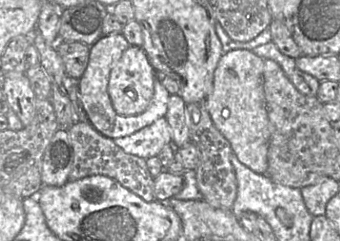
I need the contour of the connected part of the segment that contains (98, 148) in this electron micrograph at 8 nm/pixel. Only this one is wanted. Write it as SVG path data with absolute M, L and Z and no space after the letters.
M78 121L67 129L74 151L74 161L69 181L89 176L106 176L118 181L146 202L155 201L154 178L150 174L146 159L126 153L115 142L99 133L89 122Z

